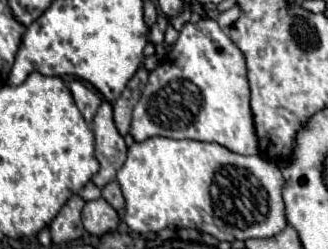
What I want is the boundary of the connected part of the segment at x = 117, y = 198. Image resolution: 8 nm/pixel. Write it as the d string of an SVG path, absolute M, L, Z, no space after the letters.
M111 182L103 188L103 198L115 208L115 210L123 210L125 208L125 200L123 200L123 194L121 194L121 188L117 182Z

